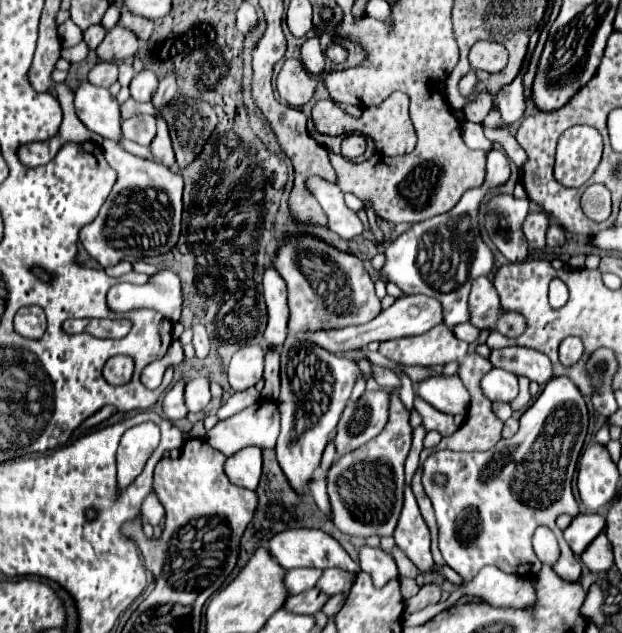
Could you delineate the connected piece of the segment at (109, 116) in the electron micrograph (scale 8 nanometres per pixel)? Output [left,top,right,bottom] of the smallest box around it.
[74,82,122,142]

